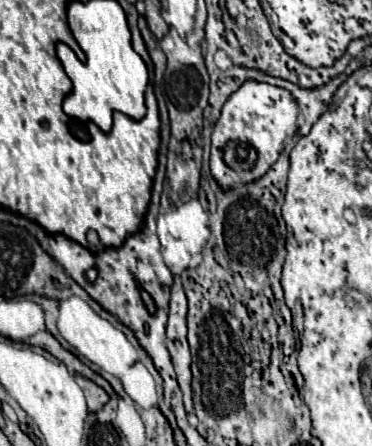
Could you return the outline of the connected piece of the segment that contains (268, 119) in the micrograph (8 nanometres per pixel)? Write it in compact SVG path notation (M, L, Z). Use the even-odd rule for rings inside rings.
M244 82L238 92L234 92L228 102L222 108L222 116L214 126L212 132L212 156L210 156L210 172L212 178L222 186L222 190L230 190L232 184L248 184L252 180L262 178L266 170L278 160L280 146L286 136L294 134L298 130L298 106L294 106L292 100L280 100L280 98L270 98L264 96L262 82ZM228 142L252 142L252 146L258 152L258 160L252 170L248 172L234 172L232 168L226 166L222 160L222 148Z

